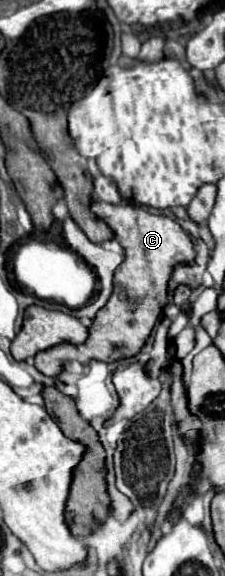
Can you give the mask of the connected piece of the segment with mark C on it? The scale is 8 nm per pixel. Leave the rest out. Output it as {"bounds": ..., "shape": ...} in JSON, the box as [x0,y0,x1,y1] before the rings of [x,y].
{"bounds":[36,201,196,377],"shape":[[[94,201],[92,211],[108,223],[108,227],[116,233],[116,239],[122,243],[122,247],[126,247],[126,259],[114,275],[114,295],[110,297],[110,303],[106,303],[106,307],[102,307],[92,321],[90,339],[78,347],[62,343],[62,347],[36,355],[36,369],[48,377],[58,377],[68,361],[88,365],[92,359],[114,363],[136,357],[150,339],[154,323],[160,319],[162,309],[168,303],[168,281],[174,267],[180,263],[192,265],[196,257],[188,231],[184,231],[174,219],[151,213],[145,207],[130,202],[110,205]]]}

